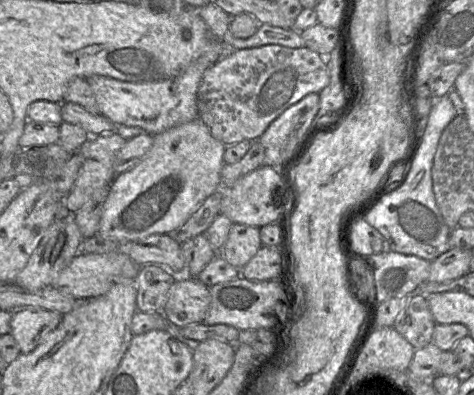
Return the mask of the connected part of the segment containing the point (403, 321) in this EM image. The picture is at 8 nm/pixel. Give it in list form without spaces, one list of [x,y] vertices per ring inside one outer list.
[[[416,292],[408,298],[407,306],[397,317],[393,328],[415,349],[420,349],[431,343],[435,326],[427,296]]]

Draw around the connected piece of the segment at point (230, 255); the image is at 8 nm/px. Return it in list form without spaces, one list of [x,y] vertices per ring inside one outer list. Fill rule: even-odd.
[[[232,223],[227,240],[221,251],[218,251],[218,255],[230,265],[241,269],[255,256],[261,246],[260,228]]]

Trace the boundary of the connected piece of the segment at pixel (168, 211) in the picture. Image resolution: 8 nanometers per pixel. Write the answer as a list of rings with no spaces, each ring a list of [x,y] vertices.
[[[200,118],[152,136],[152,146],[141,161],[132,169],[116,175],[110,185],[97,232],[105,239],[134,241],[152,234],[168,234],[182,226],[207,197],[220,190],[226,145],[211,135]]]

